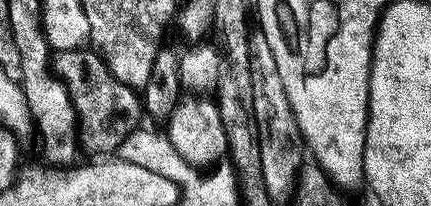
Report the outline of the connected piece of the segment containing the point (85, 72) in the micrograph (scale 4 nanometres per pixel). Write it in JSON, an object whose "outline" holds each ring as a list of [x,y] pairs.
{"outline":[[[62,49],[51,58],[50,65],[67,87],[76,109],[79,148],[83,152],[85,149],[88,153],[100,153],[96,155],[115,154],[132,130],[141,124],[142,101],[137,90],[118,80],[95,51]]]}

